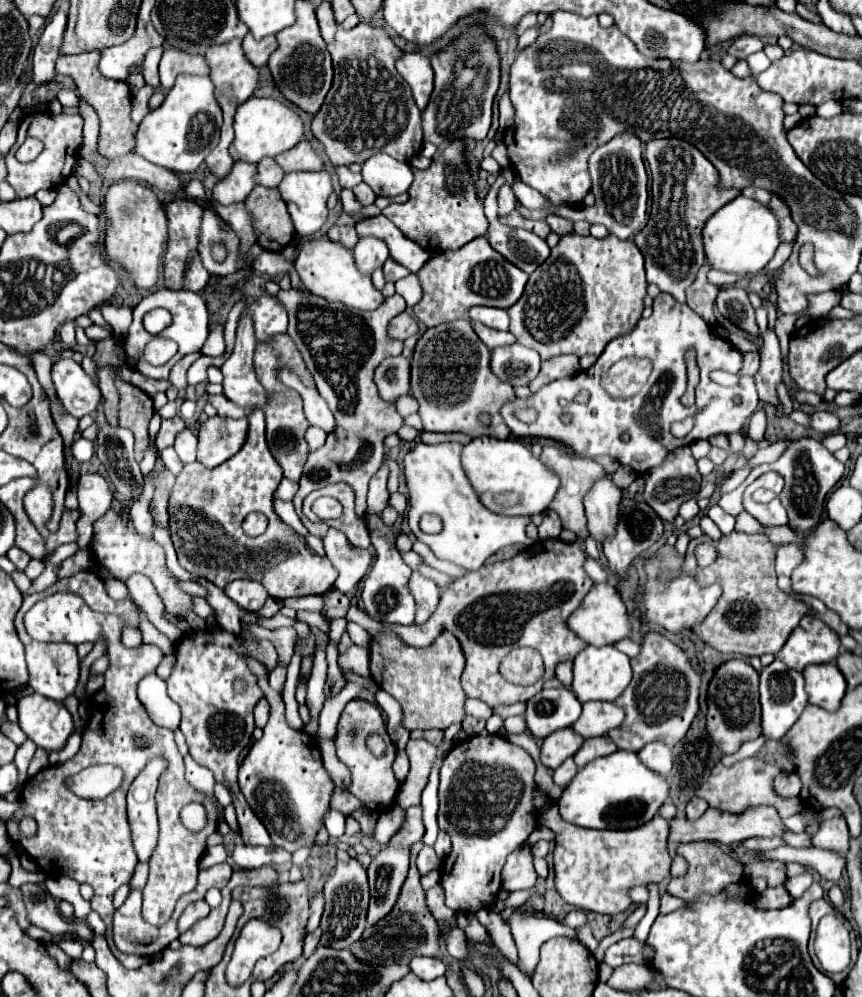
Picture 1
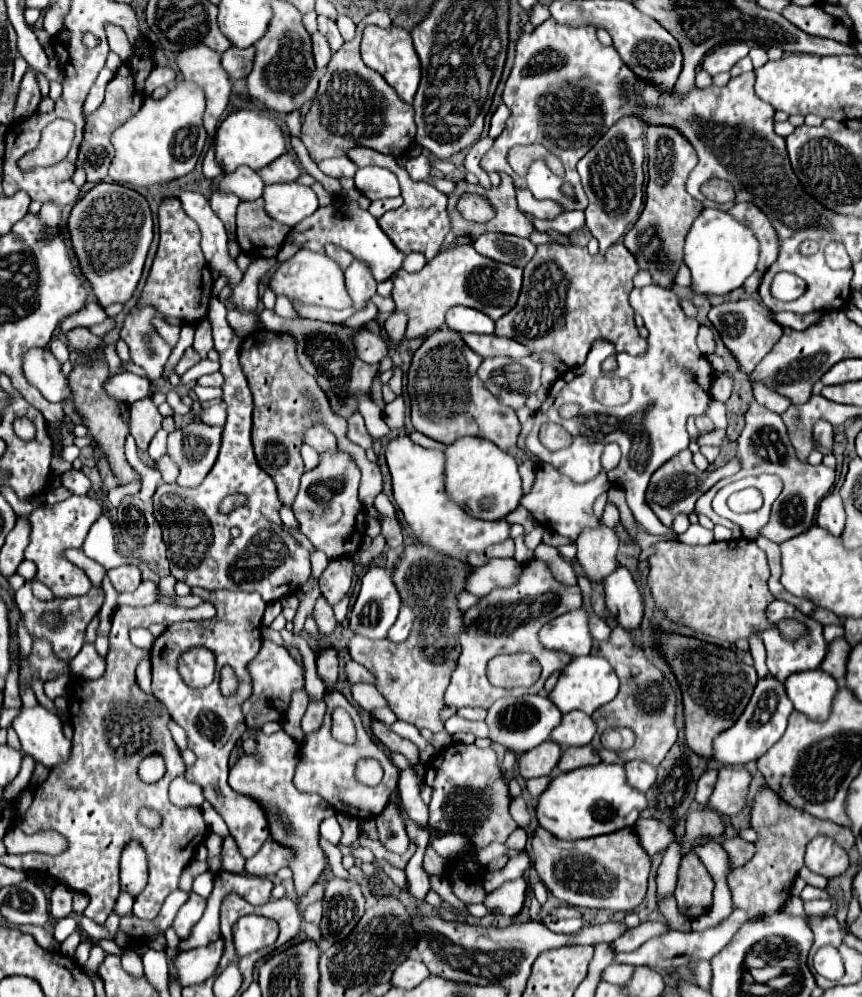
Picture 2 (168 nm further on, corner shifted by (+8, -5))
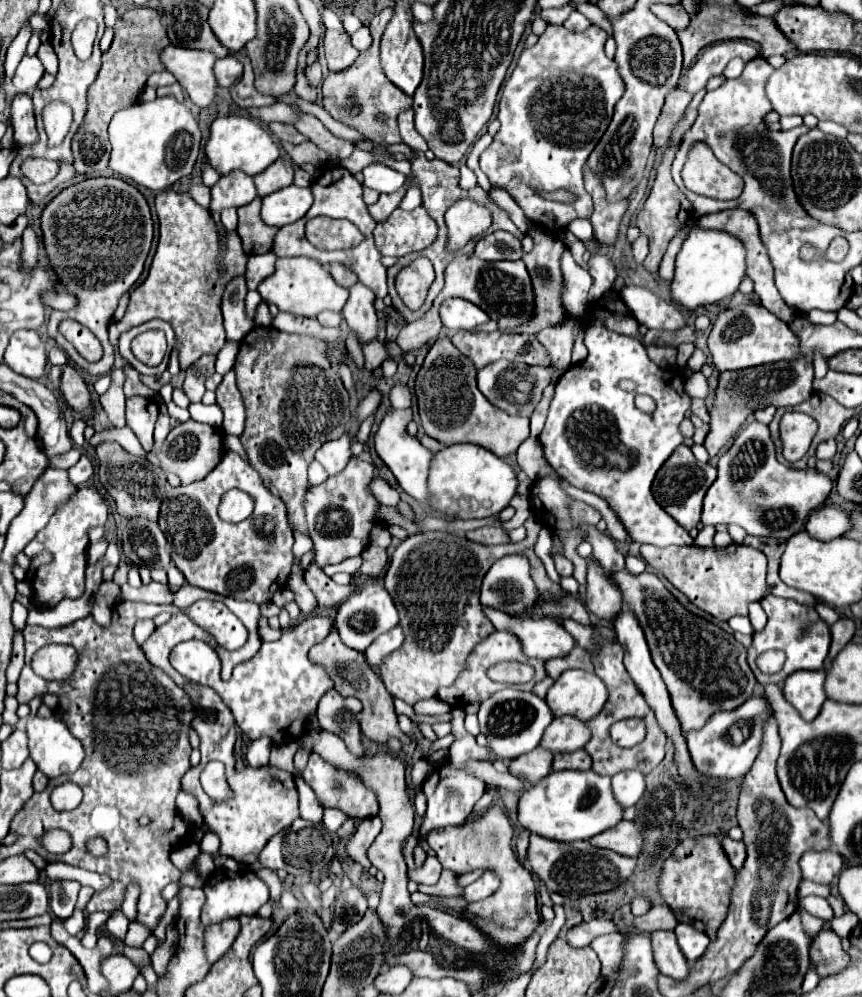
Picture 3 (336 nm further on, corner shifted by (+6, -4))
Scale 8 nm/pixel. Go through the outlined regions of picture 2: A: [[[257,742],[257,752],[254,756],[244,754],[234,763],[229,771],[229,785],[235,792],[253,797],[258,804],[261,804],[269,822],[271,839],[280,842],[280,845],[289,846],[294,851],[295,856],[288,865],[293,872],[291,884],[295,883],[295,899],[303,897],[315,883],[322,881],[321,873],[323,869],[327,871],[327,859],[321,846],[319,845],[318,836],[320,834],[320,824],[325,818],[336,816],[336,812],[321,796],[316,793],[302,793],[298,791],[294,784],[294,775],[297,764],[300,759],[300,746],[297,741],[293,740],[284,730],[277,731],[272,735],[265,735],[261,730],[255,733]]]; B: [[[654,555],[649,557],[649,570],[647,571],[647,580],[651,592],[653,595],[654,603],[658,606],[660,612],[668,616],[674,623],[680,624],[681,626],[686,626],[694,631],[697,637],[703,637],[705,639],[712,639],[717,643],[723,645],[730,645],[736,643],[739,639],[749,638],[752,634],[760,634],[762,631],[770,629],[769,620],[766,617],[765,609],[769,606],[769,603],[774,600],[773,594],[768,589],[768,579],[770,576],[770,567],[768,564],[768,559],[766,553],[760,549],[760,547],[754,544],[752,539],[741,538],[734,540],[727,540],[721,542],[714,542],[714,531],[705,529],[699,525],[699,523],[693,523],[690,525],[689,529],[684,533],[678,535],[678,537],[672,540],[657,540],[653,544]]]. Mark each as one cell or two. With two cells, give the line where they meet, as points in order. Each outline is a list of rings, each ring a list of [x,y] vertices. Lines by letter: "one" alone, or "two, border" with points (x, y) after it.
A: one
B: two, border (676, 538), (691, 545), (703, 545), (713, 542)

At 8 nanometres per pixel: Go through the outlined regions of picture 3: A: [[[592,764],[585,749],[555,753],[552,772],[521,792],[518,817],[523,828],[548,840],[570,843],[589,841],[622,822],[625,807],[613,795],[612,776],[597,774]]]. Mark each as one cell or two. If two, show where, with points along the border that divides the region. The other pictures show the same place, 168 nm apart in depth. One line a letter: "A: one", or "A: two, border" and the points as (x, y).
A: two, border (591, 769), (560, 769), (552, 771)

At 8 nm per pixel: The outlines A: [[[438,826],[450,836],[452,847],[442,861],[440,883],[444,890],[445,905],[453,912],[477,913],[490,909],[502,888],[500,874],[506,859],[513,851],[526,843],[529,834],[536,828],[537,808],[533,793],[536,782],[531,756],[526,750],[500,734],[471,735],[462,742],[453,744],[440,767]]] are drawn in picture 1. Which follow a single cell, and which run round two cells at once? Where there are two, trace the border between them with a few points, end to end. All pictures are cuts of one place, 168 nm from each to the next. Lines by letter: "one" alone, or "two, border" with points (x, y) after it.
A: one

